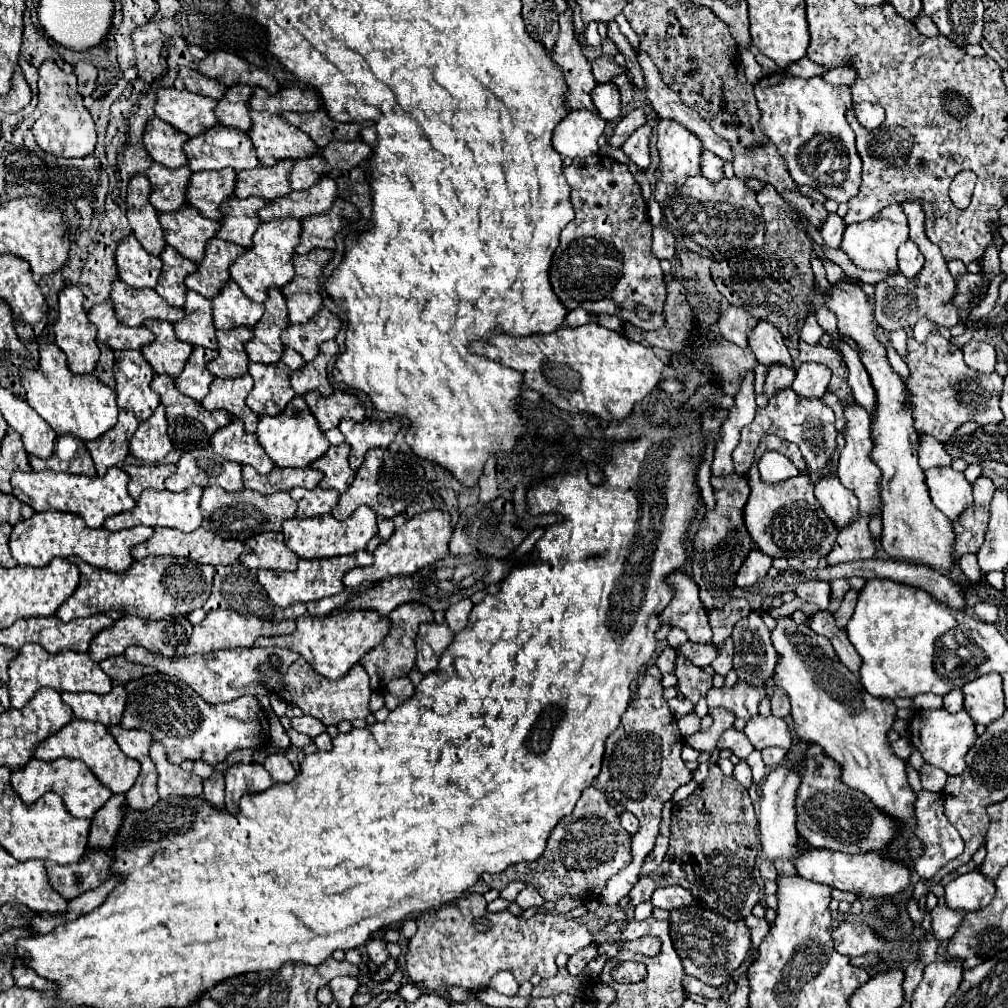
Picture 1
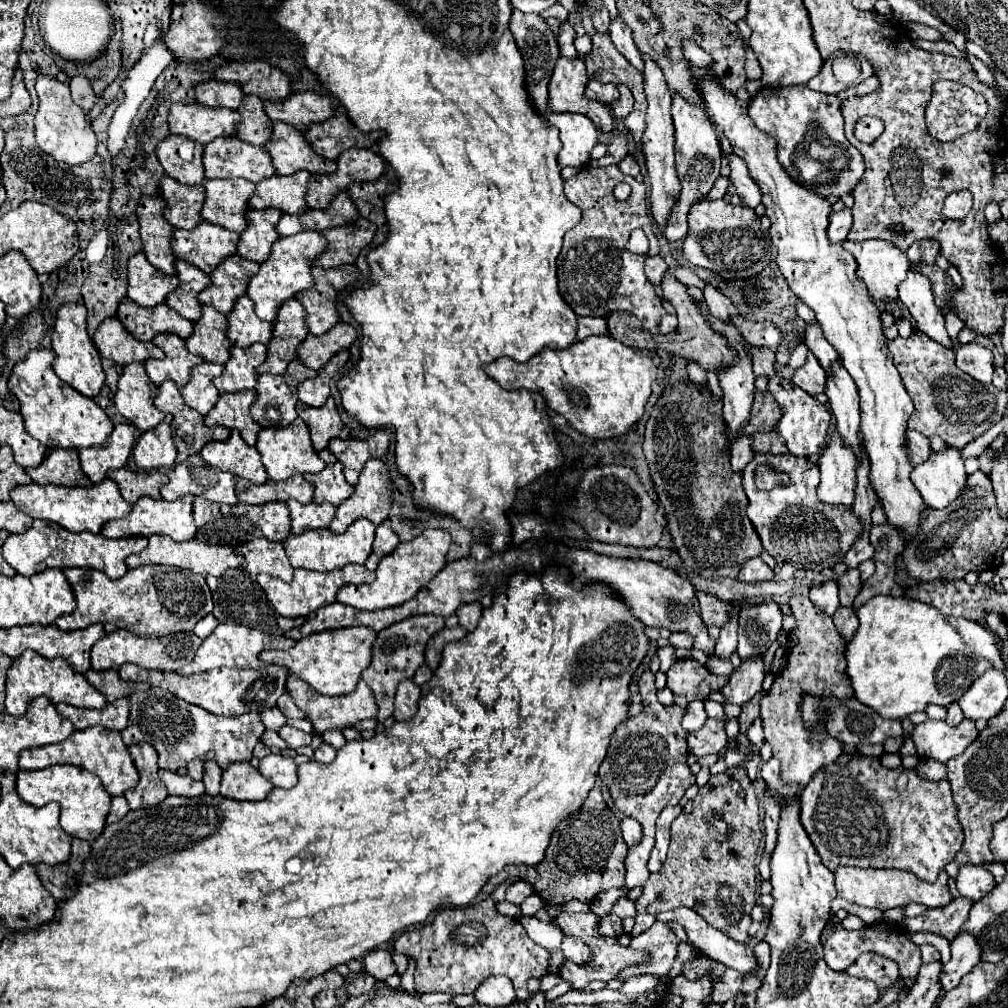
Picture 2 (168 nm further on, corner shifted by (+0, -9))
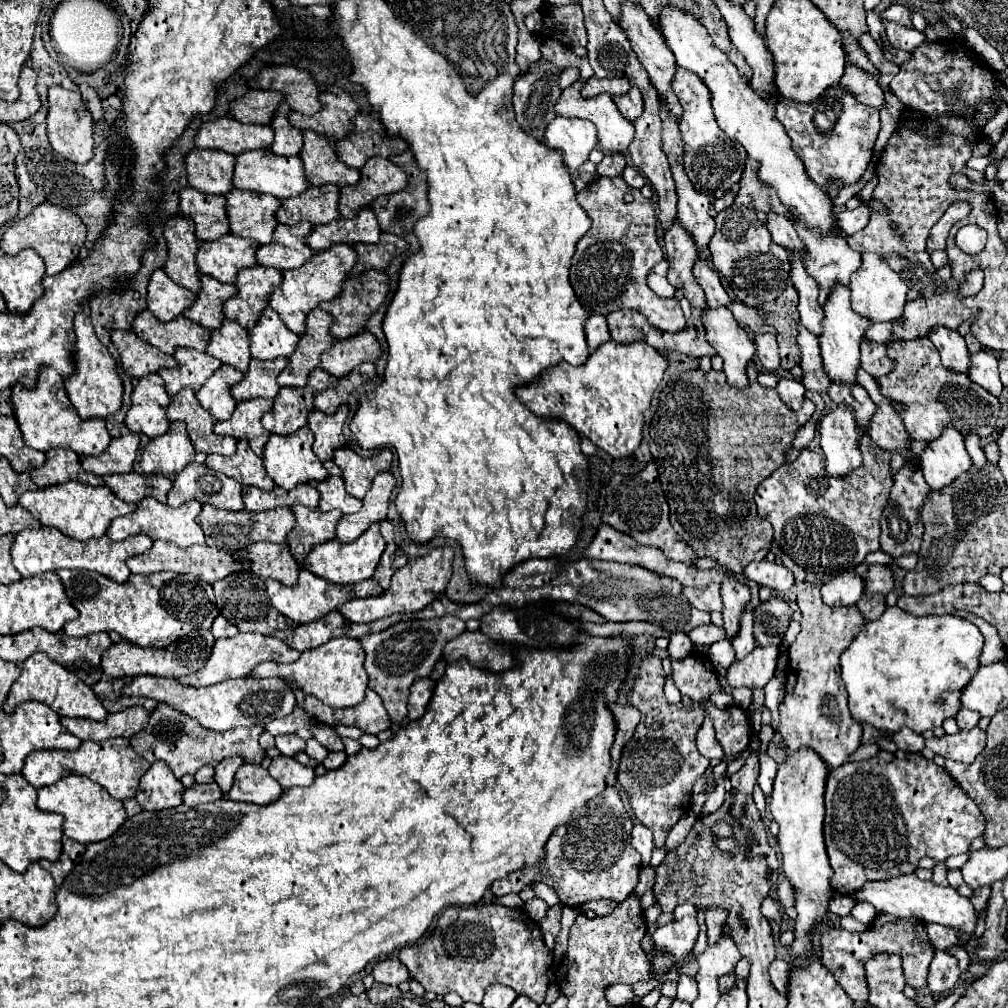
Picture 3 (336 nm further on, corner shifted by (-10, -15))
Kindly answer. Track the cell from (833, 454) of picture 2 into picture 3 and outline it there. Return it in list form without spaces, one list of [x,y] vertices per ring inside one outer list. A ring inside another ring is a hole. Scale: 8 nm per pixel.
[[[849,406],[829,408],[817,430],[821,434],[827,472],[831,476],[843,476],[861,464],[857,440],[861,438],[863,430]]]

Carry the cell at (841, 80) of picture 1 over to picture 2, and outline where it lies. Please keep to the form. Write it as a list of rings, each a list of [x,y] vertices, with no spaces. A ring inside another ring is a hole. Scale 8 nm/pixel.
[[[871,76],[871,78],[863,80],[861,84],[857,84],[857,86],[849,88],[849,90],[843,90],[843,92],[839,92],[839,94],[837,94],[837,98],[845,100],[845,98],[851,98],[851,96],[863,96],[863,94],[869,94],[869,92],[873,92],[877,86],[879,86],[877,78],[875,78],[875,76]]]

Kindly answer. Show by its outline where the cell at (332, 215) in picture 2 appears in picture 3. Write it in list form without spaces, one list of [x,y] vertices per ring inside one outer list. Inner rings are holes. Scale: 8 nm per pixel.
[[[363,208],[355,220],[333,220],[329,224],[315,226],[311,236],[307,238],[307,244],[313,250],[327,250],[333,244],[375,244],[379,242],[381,228],[377,224],[375,212],[371,208]]]

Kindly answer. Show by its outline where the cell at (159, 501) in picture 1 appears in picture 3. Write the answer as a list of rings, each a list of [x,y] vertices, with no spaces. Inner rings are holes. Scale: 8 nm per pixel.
[[[143,498],[131,514],[127,514],[123,518],[115,518],[111,522],[111,526],[107,528],[107,536],[111,540],[123,540],[123,538],[133,536],[137,532],[143,532],[151,540],[167,540],[167,542],[173,542],[173,544],[177,544],[181,548],[187,548],[191,544],[205,544],[203,530],[199,528],[199,524],[195,520],[199,516],[199,512],[201,512],[201,504],[197,500],[185,502],[179,508],[171,508],[167,504],[161,504],[155,498]]]

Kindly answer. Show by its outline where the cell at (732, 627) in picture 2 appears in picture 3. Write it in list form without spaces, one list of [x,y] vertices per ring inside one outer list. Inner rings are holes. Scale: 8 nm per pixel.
[[[731,570],[725,572],[725,580],[721,584],[721,600],[723,600],[723,622],[727,630],[727,638],[735,638],[739,634],[739,618],[745,604],[751,600],[751,592],[745,584],[737,582]]]

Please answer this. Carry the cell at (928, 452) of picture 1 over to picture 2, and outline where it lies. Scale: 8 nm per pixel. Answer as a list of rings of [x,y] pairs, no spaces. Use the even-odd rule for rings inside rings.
[[[909,430],[909,458],[911,462],[917,466],[917,464],[923,464],[929,460],[933,448],[929,444],[929,438],[919,434],[919,432],[913,432]]]

